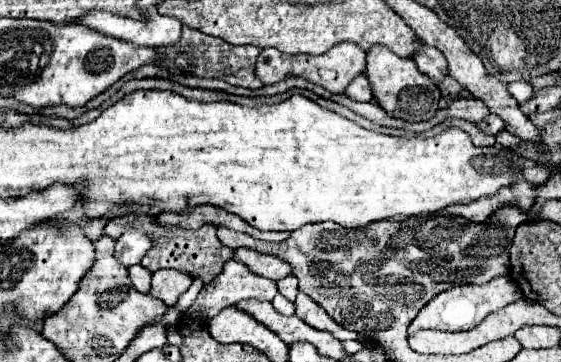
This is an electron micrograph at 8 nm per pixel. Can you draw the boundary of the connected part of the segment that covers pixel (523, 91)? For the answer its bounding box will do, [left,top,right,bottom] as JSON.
[510,82,534,102]

